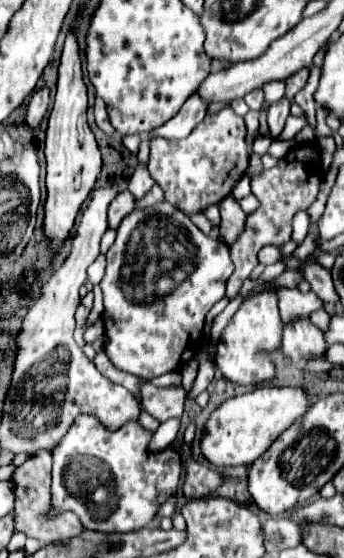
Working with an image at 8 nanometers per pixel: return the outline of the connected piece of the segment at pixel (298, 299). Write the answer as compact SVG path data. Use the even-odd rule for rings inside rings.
M278 288L276 294L280 298L280 314L284 322L309 317L314 310L324 308L324 302L314 292L302 294L296 288Z

